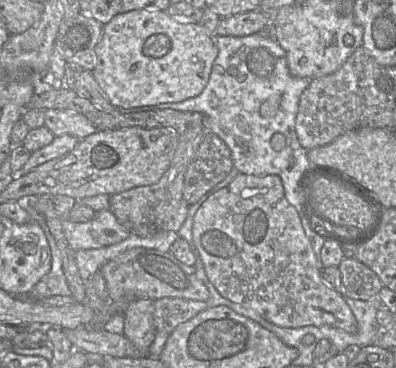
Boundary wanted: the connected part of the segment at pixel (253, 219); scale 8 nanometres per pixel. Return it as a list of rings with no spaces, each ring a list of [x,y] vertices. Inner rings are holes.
[[[239,173],[239,175],[231,183],[212,194],[200,206],[194,216],[192,235],[194,244],[203,262],[206,275],[216,290],[223,297],[246,308],[255,310],[268,321],[281,327],[297,328],[309,325],[330,325],[341,328],[350,334],[358,332],[358,322],[352,310],[346,303],[344,296],[328,285],[322,278],[322,275],[317,268],[316,256],[312,245],[301,224],[301,214],[286,199],[283,183],[280,177],[276,175],[255,176]]]

